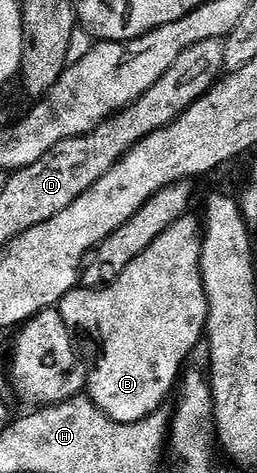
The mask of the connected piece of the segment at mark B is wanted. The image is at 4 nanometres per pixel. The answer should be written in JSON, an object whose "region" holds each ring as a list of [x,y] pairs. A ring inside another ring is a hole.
{"region":[[[159,239],[147,246],[114,284],[96,290],[78,286],[59,305],[70,330],[86,332],[101,344],[101,357],[87,376],[87,395],[104,416],[120,424],[145,420],[168,396],[170,399],[186,367],[185,359],[206,335],[209,303],[201,287],[201,273],[181,264],[180,250],[165,248],[165,243]]]}

